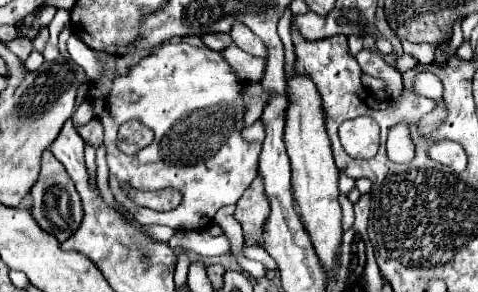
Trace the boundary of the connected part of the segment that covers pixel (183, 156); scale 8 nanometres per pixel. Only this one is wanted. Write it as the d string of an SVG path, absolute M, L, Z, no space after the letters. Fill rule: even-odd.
M171 42L155 50L155 54L145 56L139 64L131 66L127 72L117 70L115 56L97 52L97 60L103 64L103 72L89 82L89 92L85 102L93 106L93 114L101 120L105 128L103 146L107 148L107 164L109 164L109 188L115 200L125 206L139 224L165 224L173 230L205 230L211 224L215 212L225 204L235 204L241 194L249 188L249 184L257 176L259 168L259 144L247 144L241 138L243 130L243 86L239 78L235 78L231 66L223 60L223 56L207 46L193 48L185 42ZM95 88L109 88L103 96L97 96ZM125 120L139 120L147 128L155 132L155 142L143 148L141 152L127 156L123 154L115 140L117 128ZM121 182L129 182L137 190L161 190L161 188L177 188L183 194L183 202L171 212L155 212L149 208L141 208L127 198L121 190Z

